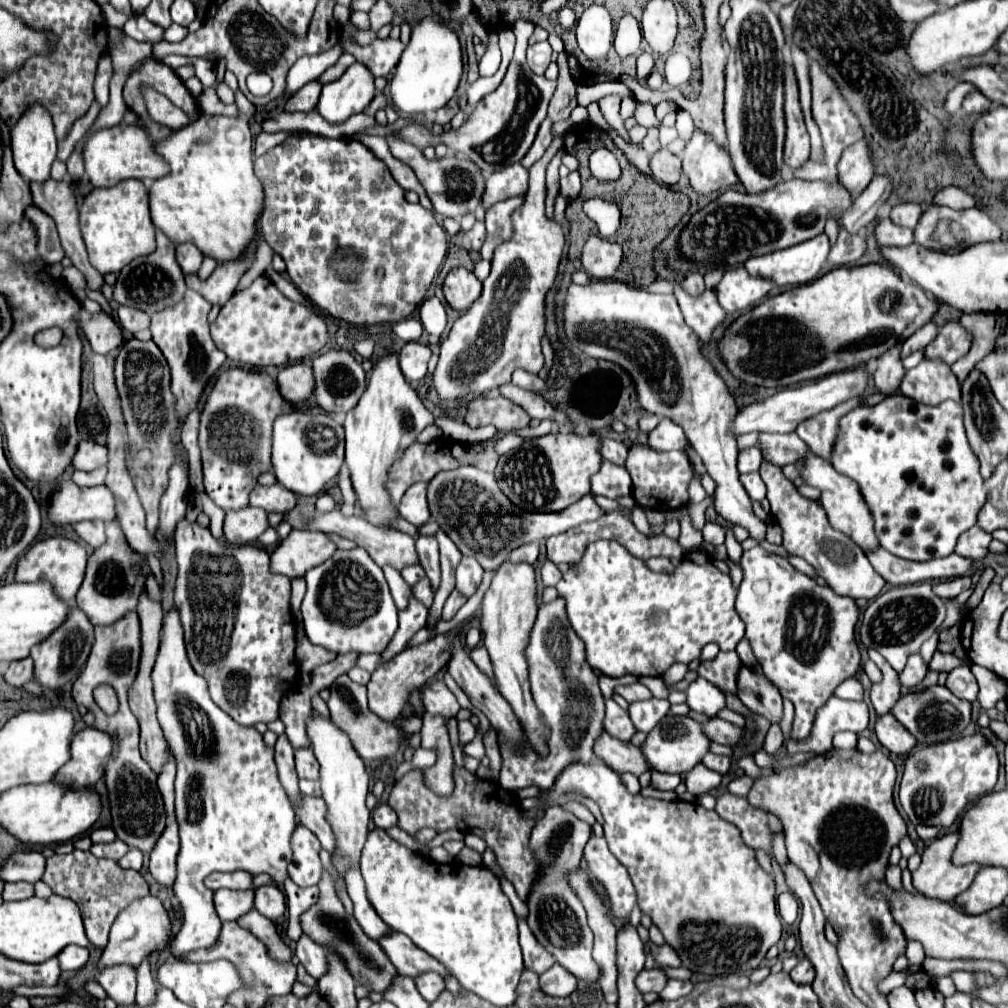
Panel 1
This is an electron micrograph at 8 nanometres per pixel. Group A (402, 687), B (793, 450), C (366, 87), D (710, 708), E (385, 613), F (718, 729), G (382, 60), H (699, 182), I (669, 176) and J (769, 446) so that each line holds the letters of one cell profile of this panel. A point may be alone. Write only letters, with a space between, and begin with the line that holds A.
A
B J
C
D
E
F
G
H
I

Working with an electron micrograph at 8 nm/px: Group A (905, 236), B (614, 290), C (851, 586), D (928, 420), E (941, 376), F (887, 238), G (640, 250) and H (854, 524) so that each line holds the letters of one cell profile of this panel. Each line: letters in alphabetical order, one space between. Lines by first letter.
A F
B
C
D
E
G
H

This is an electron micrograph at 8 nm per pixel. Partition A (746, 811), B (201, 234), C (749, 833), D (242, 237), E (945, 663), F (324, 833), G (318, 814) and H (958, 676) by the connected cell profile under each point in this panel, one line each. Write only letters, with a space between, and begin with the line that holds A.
A C
B D
E
F G
H

